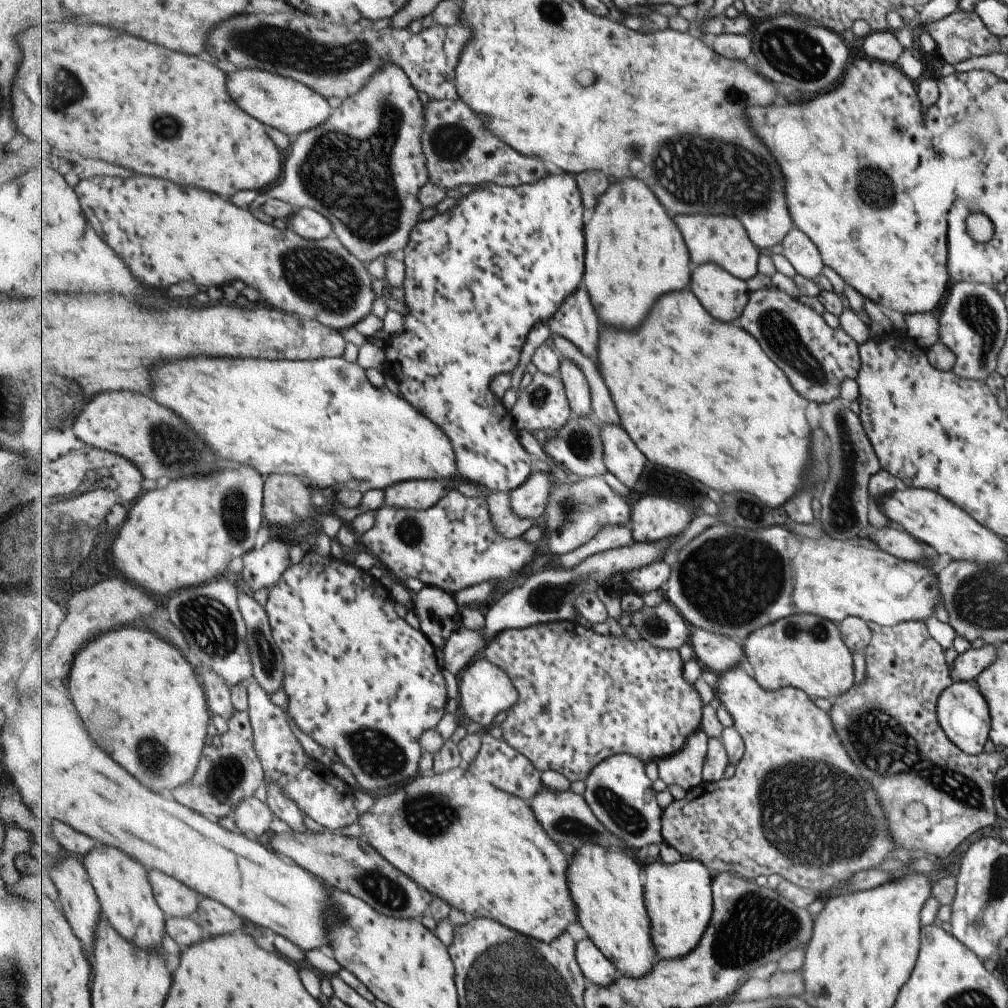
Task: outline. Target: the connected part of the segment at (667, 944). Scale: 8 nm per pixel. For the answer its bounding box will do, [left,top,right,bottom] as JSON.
[647,860,715,960]

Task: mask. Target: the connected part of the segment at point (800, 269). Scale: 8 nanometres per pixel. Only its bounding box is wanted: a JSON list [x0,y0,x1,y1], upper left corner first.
[782,227,823,280]

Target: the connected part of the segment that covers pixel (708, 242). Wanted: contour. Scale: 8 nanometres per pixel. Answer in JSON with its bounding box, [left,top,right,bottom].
[674,214,762,280]

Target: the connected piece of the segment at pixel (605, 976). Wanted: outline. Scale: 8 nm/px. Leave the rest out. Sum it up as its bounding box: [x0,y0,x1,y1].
[576,937,623,986]

